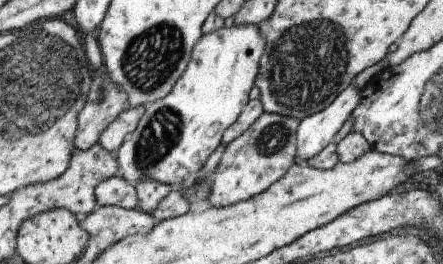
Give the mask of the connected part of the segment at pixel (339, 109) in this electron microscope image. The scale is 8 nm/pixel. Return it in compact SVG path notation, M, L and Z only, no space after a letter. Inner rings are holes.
M349 85L326 109L300 121L297 127L297 155L293 163L307 164L319 155L359 105L362 89Z

